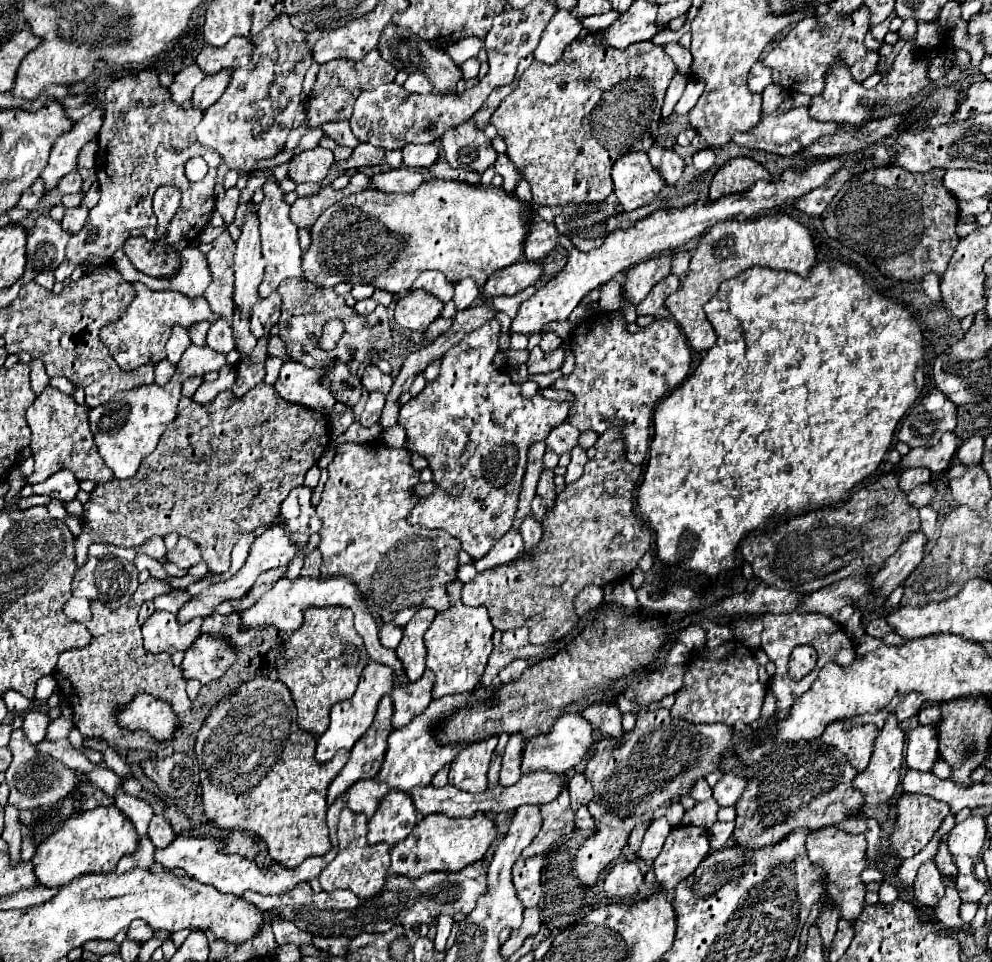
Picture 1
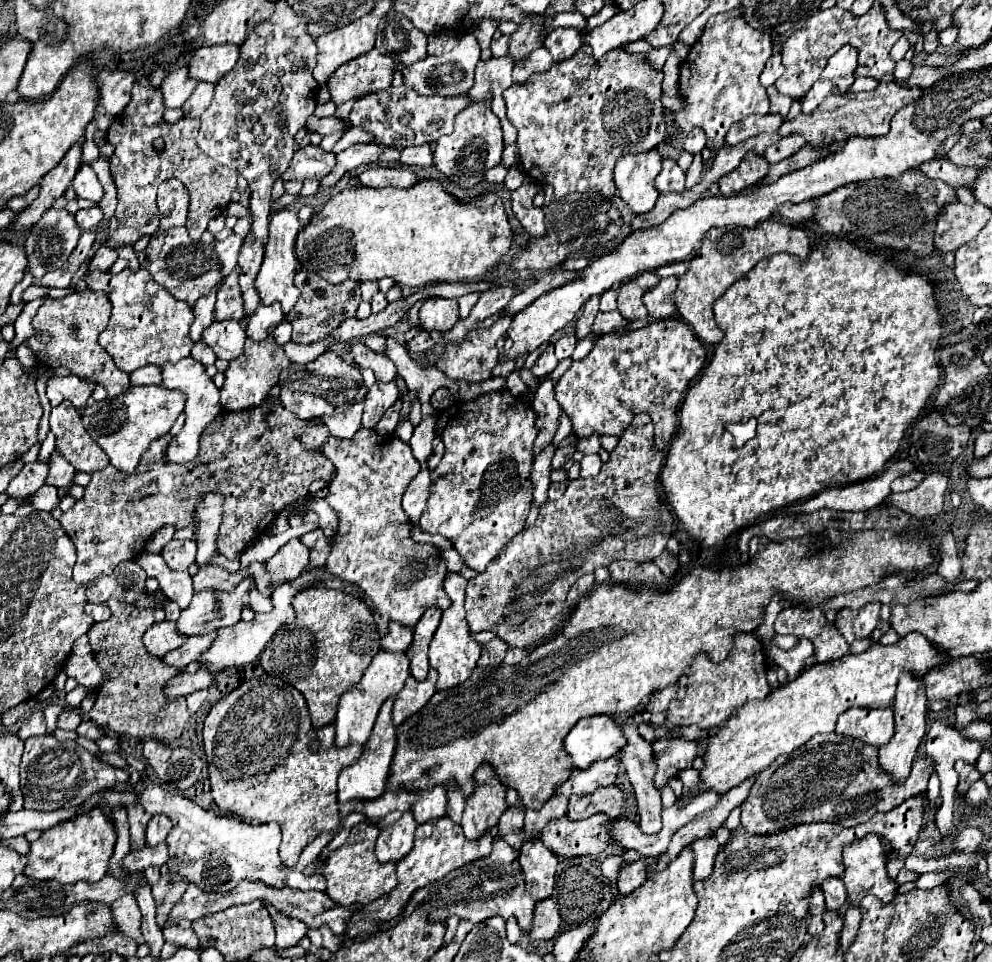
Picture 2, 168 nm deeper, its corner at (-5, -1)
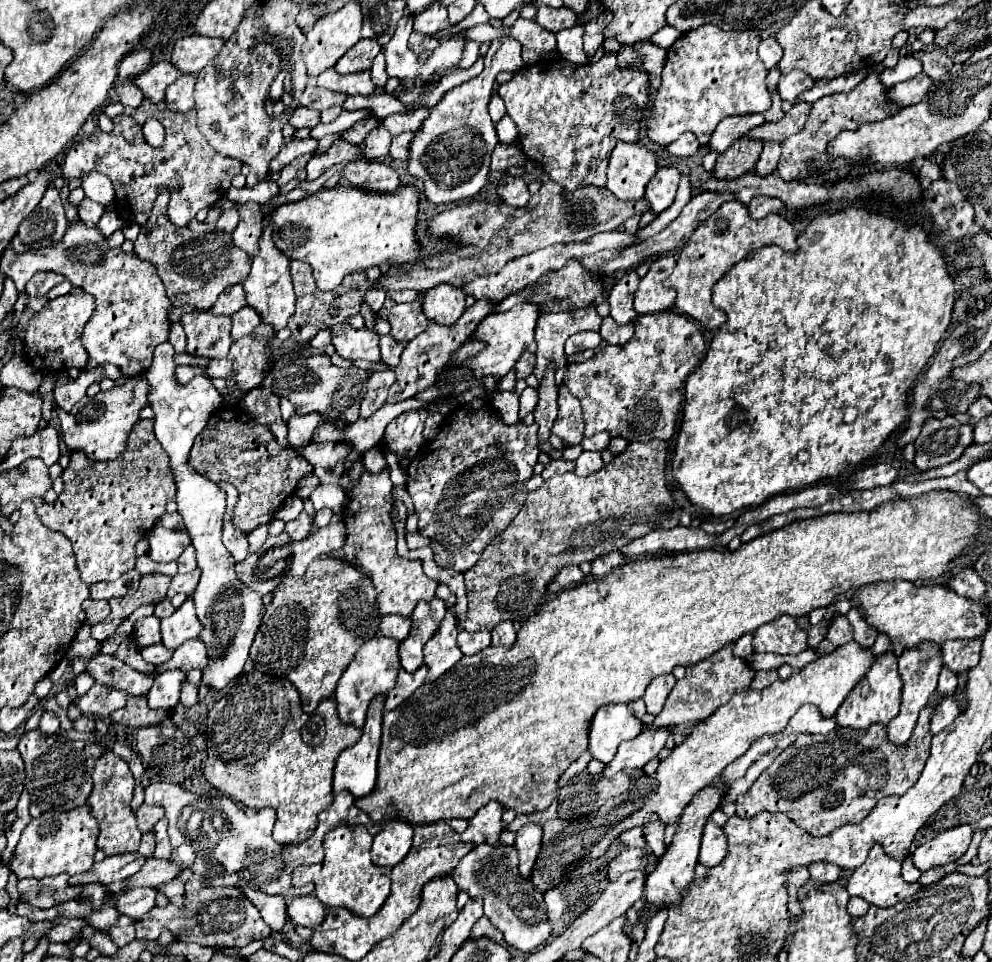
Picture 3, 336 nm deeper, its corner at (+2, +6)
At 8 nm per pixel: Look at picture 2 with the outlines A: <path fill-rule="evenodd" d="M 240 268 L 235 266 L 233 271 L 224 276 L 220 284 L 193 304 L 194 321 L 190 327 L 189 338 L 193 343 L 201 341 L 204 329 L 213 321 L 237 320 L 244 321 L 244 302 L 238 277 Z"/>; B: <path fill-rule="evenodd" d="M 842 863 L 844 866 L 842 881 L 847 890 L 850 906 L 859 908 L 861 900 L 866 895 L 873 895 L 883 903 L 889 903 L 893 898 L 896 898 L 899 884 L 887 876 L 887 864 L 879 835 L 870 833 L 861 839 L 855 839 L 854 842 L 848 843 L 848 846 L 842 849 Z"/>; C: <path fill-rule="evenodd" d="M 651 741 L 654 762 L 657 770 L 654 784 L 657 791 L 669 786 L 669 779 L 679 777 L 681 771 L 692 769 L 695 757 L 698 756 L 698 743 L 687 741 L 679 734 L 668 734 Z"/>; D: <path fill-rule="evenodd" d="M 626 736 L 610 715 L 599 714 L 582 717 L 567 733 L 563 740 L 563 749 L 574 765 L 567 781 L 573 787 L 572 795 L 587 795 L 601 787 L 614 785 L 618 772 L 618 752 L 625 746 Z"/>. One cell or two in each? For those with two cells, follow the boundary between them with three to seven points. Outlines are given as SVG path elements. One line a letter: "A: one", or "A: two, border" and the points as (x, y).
A: two, border (219, 285), (215, 293), (213, 308), (213, 315), (216, 319)
B: one
C: one
D: two, border (617, 756), (613, 755), (609, 758), (594, 761), (586, 767), (574, 768)

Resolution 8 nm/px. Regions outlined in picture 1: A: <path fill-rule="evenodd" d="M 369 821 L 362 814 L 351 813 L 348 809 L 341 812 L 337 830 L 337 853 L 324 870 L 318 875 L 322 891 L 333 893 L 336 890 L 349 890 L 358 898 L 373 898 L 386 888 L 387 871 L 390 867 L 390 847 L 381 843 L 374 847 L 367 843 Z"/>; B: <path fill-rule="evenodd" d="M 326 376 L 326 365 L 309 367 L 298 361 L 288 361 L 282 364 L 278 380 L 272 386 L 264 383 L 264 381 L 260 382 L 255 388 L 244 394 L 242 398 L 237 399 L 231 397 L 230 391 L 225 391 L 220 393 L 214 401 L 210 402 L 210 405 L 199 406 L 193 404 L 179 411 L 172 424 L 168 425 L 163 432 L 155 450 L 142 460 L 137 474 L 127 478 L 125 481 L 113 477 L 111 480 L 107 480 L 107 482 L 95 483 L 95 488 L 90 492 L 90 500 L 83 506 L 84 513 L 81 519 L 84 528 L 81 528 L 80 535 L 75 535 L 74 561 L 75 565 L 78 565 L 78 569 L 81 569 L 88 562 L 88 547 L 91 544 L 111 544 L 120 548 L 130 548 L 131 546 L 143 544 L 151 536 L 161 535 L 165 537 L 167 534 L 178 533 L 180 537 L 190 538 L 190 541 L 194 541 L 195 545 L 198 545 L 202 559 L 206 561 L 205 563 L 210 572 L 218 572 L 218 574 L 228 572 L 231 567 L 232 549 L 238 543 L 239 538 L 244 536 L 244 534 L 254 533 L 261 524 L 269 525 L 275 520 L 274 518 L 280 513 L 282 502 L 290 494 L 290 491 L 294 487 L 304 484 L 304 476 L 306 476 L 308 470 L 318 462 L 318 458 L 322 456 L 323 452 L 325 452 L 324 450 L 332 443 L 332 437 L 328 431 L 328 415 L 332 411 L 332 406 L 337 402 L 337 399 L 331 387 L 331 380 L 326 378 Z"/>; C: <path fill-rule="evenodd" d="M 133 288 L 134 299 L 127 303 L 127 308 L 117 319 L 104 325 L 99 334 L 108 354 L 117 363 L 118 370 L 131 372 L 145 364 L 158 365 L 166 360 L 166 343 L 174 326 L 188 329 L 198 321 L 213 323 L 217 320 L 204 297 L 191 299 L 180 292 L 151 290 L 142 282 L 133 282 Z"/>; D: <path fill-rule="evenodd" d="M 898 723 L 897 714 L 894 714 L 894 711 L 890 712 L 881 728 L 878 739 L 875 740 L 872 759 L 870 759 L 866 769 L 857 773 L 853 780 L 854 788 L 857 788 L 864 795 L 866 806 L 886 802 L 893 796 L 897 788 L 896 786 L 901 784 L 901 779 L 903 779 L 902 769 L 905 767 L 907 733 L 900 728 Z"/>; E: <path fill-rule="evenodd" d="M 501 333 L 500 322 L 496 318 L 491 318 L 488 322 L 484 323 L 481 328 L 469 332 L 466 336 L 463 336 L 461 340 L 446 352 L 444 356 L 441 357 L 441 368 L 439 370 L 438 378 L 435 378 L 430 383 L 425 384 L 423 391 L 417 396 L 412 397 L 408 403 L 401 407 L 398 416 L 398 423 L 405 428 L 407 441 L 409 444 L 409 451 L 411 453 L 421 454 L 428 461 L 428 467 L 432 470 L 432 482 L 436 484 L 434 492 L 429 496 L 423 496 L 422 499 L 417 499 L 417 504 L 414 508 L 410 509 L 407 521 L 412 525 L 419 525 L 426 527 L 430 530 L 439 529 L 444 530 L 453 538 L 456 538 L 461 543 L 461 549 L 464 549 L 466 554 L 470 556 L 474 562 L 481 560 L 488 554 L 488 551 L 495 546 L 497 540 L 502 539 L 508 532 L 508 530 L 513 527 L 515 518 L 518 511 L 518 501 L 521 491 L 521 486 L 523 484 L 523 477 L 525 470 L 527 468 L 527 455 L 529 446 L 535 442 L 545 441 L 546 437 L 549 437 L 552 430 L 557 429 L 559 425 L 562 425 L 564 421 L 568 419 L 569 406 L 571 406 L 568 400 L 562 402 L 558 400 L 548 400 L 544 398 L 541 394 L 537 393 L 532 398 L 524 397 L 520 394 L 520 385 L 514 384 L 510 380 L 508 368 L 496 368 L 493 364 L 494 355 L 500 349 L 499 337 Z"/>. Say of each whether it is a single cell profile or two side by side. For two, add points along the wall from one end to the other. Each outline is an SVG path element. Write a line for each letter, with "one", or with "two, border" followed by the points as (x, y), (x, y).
A: one
B: two, border (273, 385), (273, 388), (287, 401), (310, 409), (318, 409), (327, 416)
C: one
D: one
E: one

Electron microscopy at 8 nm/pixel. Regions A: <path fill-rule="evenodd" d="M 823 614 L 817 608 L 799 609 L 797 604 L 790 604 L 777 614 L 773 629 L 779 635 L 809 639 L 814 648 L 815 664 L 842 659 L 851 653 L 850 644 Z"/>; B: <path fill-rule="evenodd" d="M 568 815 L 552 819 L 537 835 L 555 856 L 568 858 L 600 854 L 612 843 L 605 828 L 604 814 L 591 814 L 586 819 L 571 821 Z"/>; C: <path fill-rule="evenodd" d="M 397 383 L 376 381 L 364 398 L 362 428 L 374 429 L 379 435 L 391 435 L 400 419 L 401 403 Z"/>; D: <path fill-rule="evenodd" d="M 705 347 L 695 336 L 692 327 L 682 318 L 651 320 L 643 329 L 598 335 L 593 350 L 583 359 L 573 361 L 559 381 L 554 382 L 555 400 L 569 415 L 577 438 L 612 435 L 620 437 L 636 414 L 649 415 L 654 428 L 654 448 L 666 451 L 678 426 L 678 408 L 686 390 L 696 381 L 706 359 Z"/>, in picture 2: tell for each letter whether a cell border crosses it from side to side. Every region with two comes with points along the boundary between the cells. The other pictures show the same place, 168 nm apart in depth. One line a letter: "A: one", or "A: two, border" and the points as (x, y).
A: one
B: one
C: two, border (399, 399), (382, 415), (374, 425), (374, 428)
D: one

